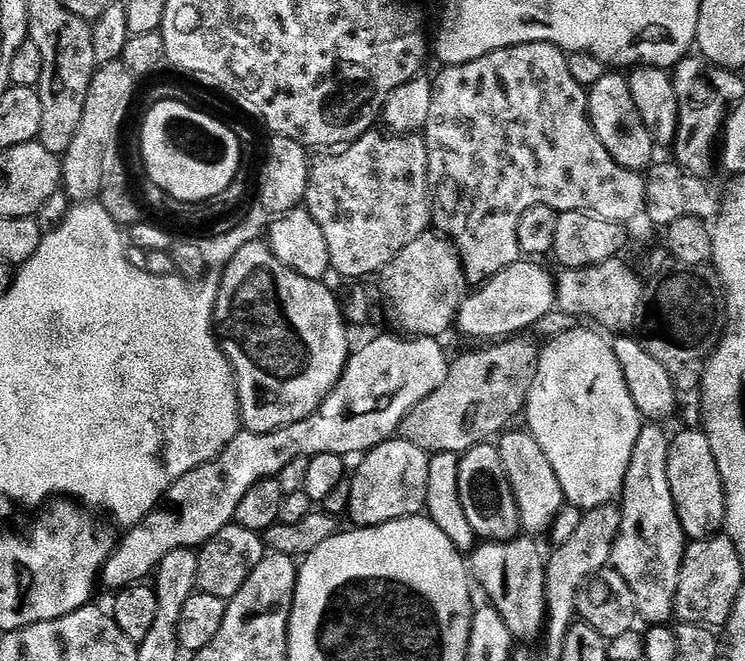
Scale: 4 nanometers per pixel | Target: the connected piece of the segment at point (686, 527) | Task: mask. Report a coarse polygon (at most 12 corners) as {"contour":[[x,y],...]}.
{"contour":[[702,430],[668,445],[676,518],[693,541],[724,528],[726,494]]}

